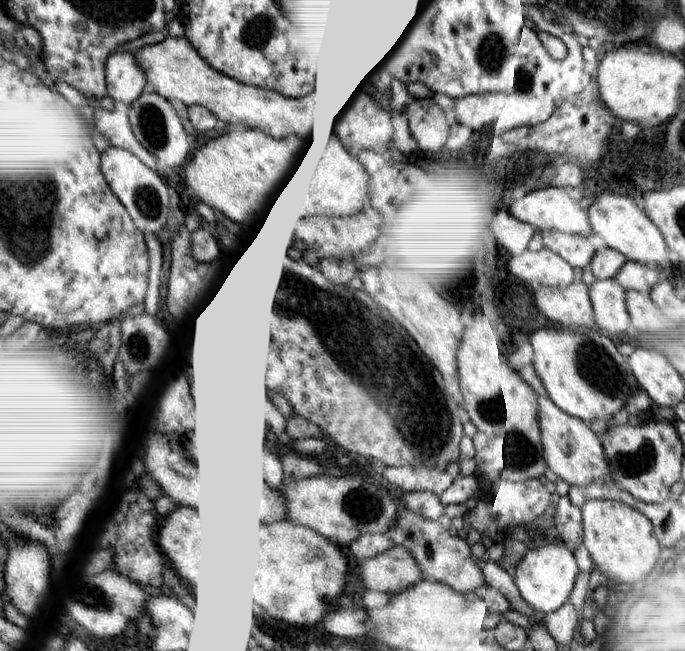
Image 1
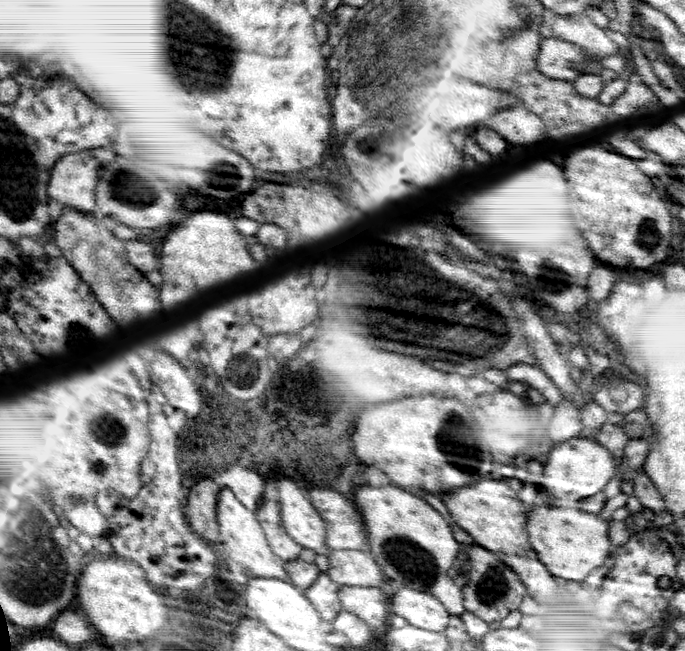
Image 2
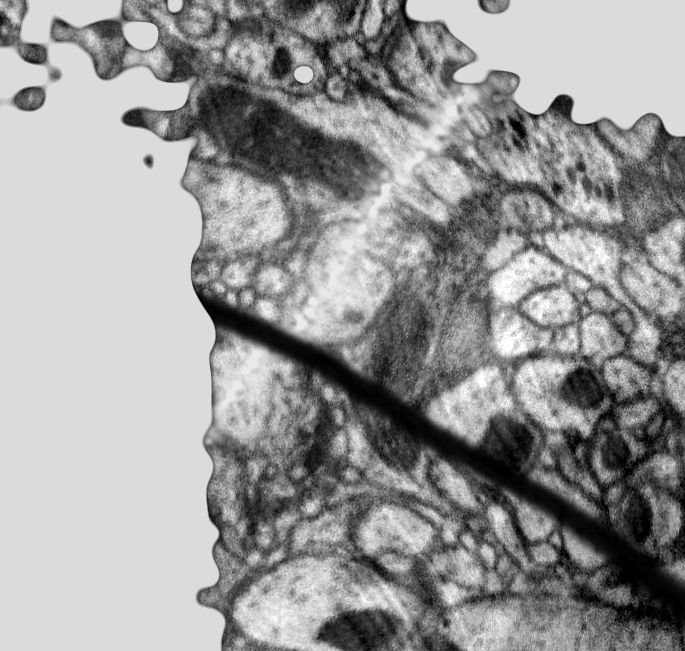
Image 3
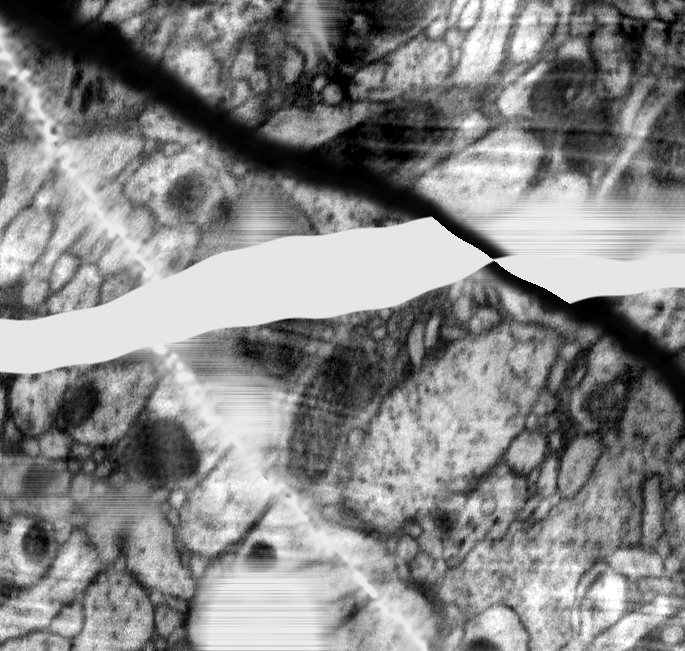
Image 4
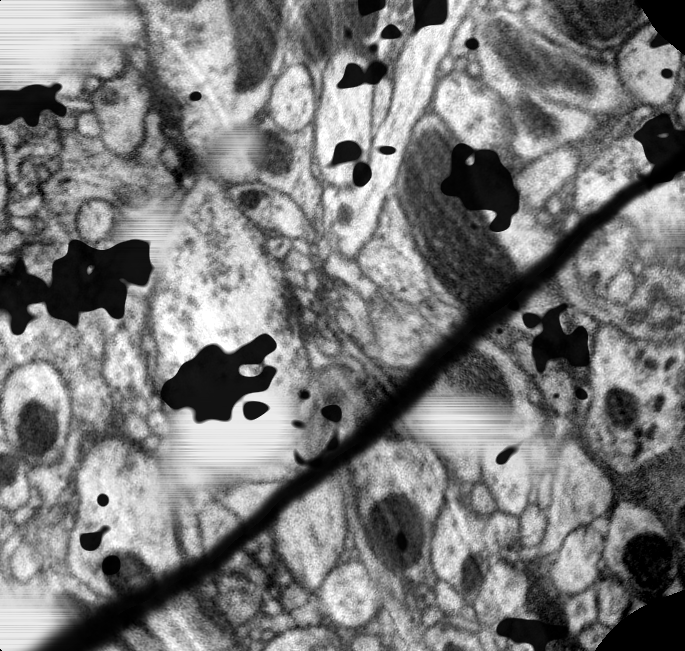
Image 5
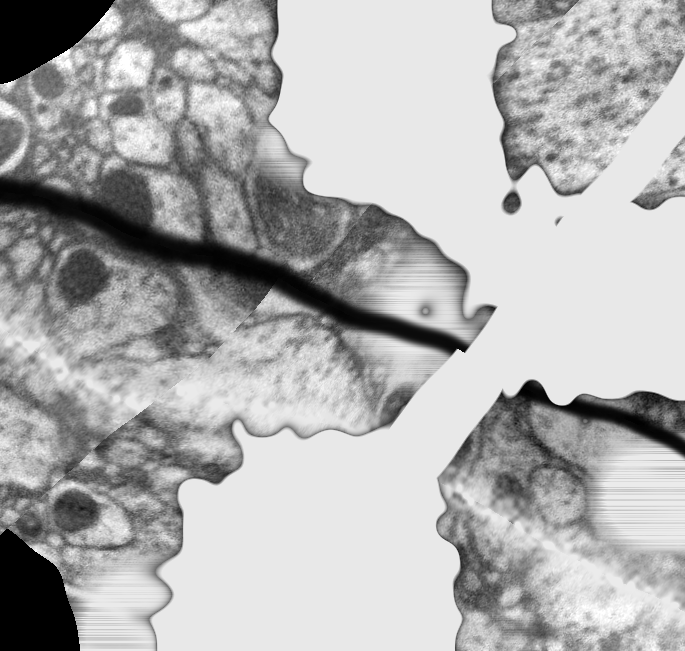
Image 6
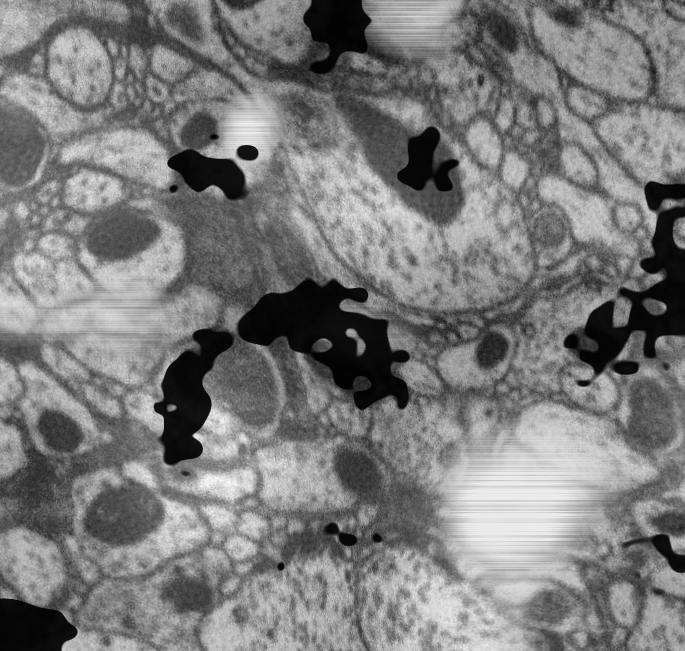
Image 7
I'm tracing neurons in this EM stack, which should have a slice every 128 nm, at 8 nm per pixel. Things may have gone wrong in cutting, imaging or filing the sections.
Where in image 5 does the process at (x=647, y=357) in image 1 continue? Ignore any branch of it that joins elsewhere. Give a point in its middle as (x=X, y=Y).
(x=501, y=592)

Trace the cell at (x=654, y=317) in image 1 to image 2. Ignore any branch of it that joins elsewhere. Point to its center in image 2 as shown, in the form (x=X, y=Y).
(x=370, y=602)

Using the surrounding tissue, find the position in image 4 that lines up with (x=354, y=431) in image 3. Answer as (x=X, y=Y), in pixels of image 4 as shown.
(x=346, y=463)

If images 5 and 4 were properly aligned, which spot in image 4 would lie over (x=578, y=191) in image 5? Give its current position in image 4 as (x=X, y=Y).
(x=299, y=76)

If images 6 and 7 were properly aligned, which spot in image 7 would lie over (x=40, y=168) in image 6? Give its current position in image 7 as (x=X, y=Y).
(x=54, y=187)

